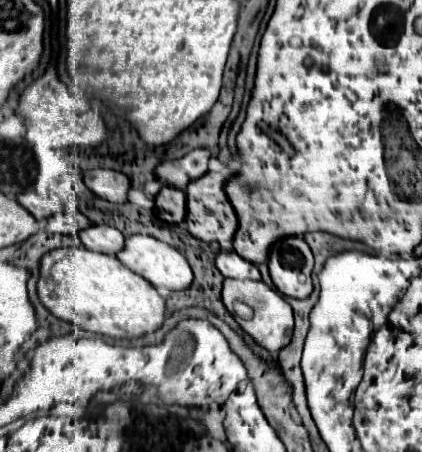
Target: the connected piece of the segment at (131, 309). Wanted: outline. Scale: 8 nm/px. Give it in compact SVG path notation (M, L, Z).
M84 246L58 248L58 250L48 252L42 258L38 294L40 294L42 304L56 318L70 322L78 330L88 330L88 332L110 336L116 340L134 340L148 332L156 332L158 328L162 328L166 320L166 300L156 292L152 284L148 284L138 274L132 274L132 270L128 270L116 256L98 254Z

